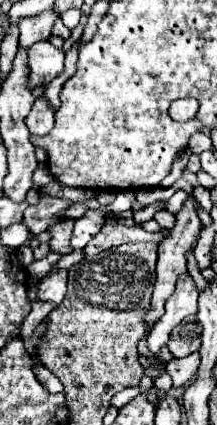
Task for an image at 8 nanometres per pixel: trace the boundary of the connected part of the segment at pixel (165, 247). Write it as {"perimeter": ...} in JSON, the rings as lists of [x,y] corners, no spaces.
{"perimeter":[[[189,197],[183,205],[183,209],[177,213],[177,225],[171,229],[169,237],[159,245],[159,259],[157,259],[157,271],[155,271],[155,291],[153,291],[153,299],[151,299],[151,307],[145,315],[145,337],[149,335],[149,331],[153,329],[153,325],[161,319],[163,311],[165,311],[165,301],[171,297],[171,293],[175,291],[175,283],[179,279],[181,273],[187,271],[187,259],[185,259],[185,251],[191,249],[191,243],[197,239],[199,231],[201,231],[201,221],[195,213],[195,205],[193,199]]]}

